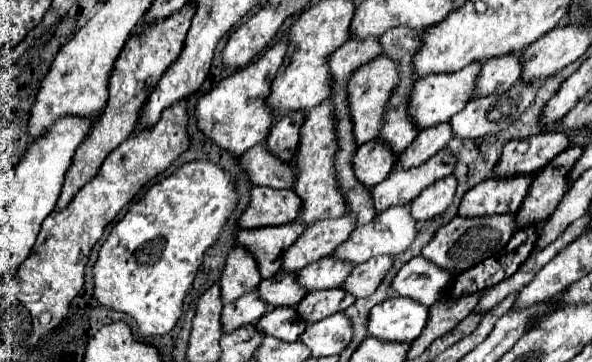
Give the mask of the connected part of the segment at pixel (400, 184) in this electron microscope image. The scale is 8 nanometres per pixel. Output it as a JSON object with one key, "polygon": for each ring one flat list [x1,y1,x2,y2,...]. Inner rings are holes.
{"polygon":[[440,150,436,156,426,160,416,168,396,166,390,176,372,188,372,198,378,212,388,210,390,206,410,204,426,186,434,184,440,178,446,178,456,168,456,156,448,150]]}

